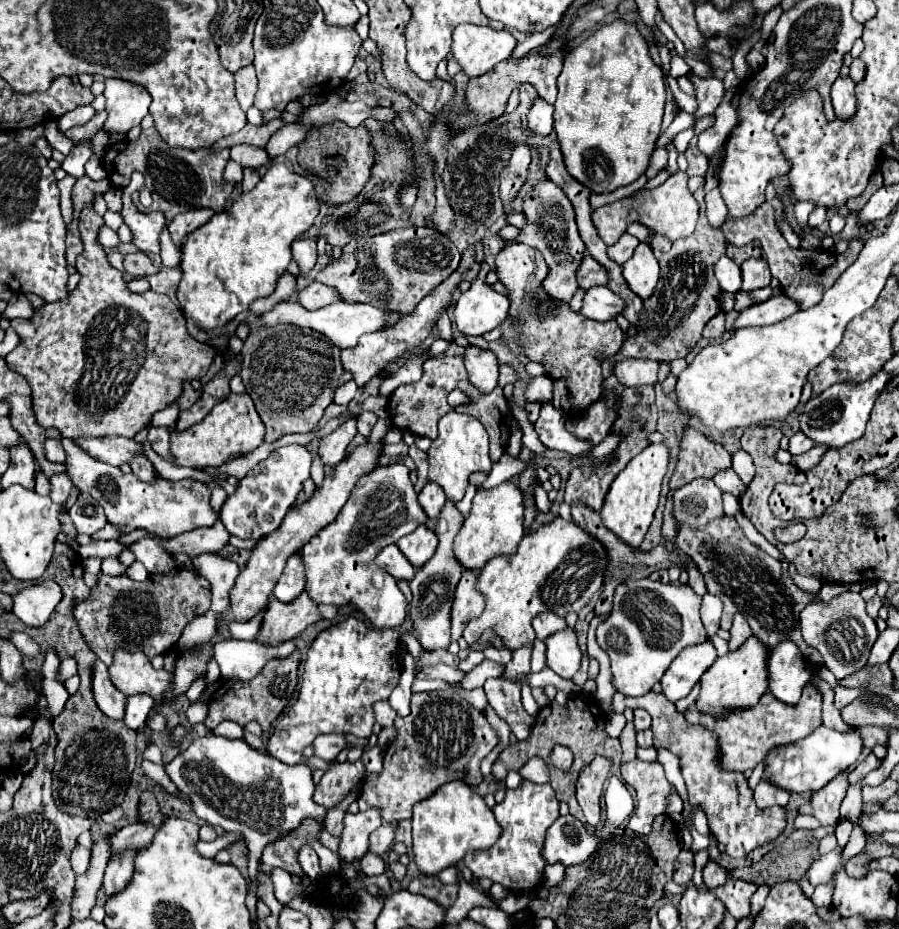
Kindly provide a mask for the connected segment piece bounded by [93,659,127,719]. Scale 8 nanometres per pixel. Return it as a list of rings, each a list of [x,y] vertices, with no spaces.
[[[97,659],[95,661],[95,673],[93,673],[93,693],[99,709],[109,715],[109,719],[121,719],[125,711],[125,695],[111,685],[111,679],[107,677],[107,667]]]

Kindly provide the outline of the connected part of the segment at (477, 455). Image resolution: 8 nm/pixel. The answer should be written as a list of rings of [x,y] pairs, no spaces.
[[[451,411],[439,421],[439,437],[427,451],[429,455],[429,479],[439,483],[451,501],[461,501],[465,487],[469,485],[469,475],[473,471],[491,471],[489,459],[489,437],[485,427],[471,415]]]

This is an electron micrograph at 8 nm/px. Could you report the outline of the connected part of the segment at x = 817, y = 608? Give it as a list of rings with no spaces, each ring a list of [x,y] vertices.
[[[853,591],[841,593],[829,603],[815,601],[807,605],[801,613],[801,631],[807,645],[815,647],[821,653],[825,667],[837,679],[849,677],[851,673],[863,669],[863,665],[867,663],[869,651],[877,639],[877,625],[865,611],[865,599]]]

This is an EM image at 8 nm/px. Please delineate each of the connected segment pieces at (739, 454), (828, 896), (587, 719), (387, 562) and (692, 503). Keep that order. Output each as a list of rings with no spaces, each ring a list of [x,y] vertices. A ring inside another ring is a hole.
[[[737,449],[735,453],[733,453],[733,469],[735,469],[735,473],[741,477],[741,481],[747,485],[751,479],[753,479],[753,475],[755,475],[755,463],[753,463],[753,459],[751,459],[751,455],[747,453],[747,451],[743,451],[743,449]]]
[[[827,883],[827,885],[817,885],[815,887],[815,893],[811,896],[811,901],[817,905],[817,907],[830,907],[832,905],[833,885]]]
[[[575,695],[569,699],[569,705],[567,707],[561,707],[559,703],[549,703],[545,705],[539,715],[535,717],[535,725],[533,725],[533,733],[527,741],[519,741],[517,745],[509,745],[501,755],[499,759],[495,761],[493,765],[493,775],[495,779],[503,781],[505,779],[505,773],[509,769],[515,769],[519,771],[519,765],[523,765],[523,761],[529,761],[531,757],[541,757],[547,767],[549,767],[549,773],[551,773],[551,787],[555,789],[557,793],[557,799],[559,801],[567,801],[569,803],[569,811],[571,815],[575,815],[584,826],[589,834],[593,834],[598,830],[598,827],[593,827],[587,824],[583,812],[575,799],[575,785],[577,785],[577,777],[579,777],[579,771],[589,765],[597,755],[603,755],[603,757],[609,757],[609,759],[621,759],[621,743],[619,739],[613,739],[605,733],[605,713],[603,709],[599,707],[599,703],[593,699],[593,697],[587,697],[587,695]],[[553,745],[567,745],[573,755],[575,755],[575,763],[571,767],[569,773],[563,773],[559,769],[555,769],[551,763],[549,763],[549,753],[553,749]]]
[[[387,545],[383,547],[377,557],[375,557],[375,563],[385,569],[389,575],[393,575],[395,579],[407,579],[411,581],[413,575],[415,575],[415,569],[413,565],[405,559],[405,555],[399,551],[397,545]]]
[[[695,479],[673,493],[673,519],[679,527],[703,527],[723,517],[721,489],[711,479]]]

